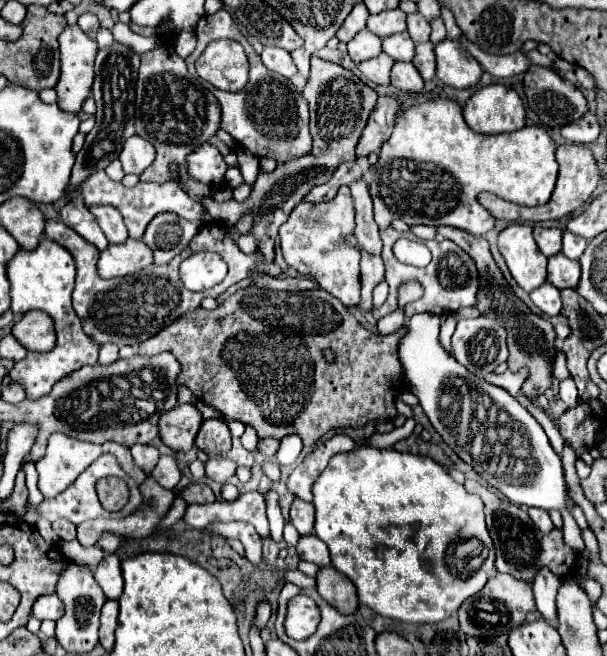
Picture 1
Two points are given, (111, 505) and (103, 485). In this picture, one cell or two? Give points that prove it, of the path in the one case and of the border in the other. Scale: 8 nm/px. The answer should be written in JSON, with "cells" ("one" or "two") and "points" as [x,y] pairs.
{"cells":"one","points":[[115,494]]}

